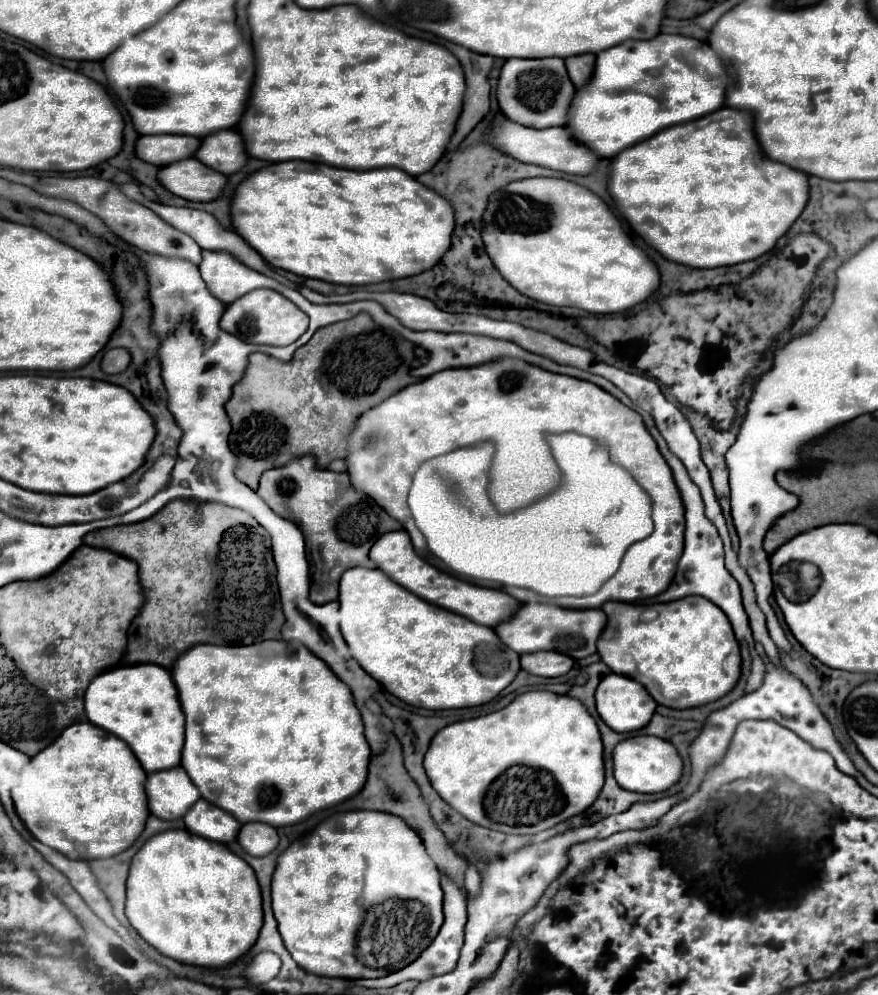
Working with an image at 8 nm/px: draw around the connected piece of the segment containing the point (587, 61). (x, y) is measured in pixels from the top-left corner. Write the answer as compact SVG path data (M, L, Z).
M571 56L571 58L567 58L567 70L569 70L571 82L575 84L575 88L581 88L583 84L587 84L591 80L593 68L595 68L595 56Z

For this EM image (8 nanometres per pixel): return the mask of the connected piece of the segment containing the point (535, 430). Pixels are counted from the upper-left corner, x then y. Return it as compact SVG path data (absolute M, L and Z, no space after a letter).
M499 360L475 368L443 370L423 382L403 388L365 412L357 420L357 434L351 436L351 440L361 440L361 446L351 448L351 454L345 460L353 488L367 492L379 506L387 508L389 516L399 520L409 532L415 552L421 558L431 560L425 536L415 526L407 508L411 478L423 462L457 448L491 442L495 452L489 468L487 494L497 512L509 514L537 502L561 484L561 470L547 444L547 434L561 432L593 438L609 450L613 462L631 472L653 500L655 532L629 546L615 576L607 580L595 596L545 598L543 602L571 610L587 610L601 608L609 600L637 602L661 594L671 584L683 554L685 508L671 476L671 468L663 460L641 416L591 382L551 374L523 360Z

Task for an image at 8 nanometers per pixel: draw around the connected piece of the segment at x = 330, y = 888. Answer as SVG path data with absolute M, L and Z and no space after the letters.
M353 810L353 812L341 812L329 816L311 836L293 842L277 860L277 868L273 874L273 912L275 920L279 924L279 934L285 942L285 948L293 956L293 960L307 972L327 978L383 978L389 976L405 966L409 966L413 960L419 958L419 954L433 942L437 936L441 924L443 924L443 890L439 886L439 870L431 856L427 856L427 850L423 848L423 842L419 840L417 832L407 828L399 816L391 816L385 812L367 812L367 810Z

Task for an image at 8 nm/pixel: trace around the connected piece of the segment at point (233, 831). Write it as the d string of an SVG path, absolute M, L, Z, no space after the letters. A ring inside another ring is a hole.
M197 800L191 810L185 816L185 826L189 832L207 838L207 840L215 840L215 842L223 842L229 844L237 838L241 824L227 812L223 812L221 808L213 806L207 800Z

